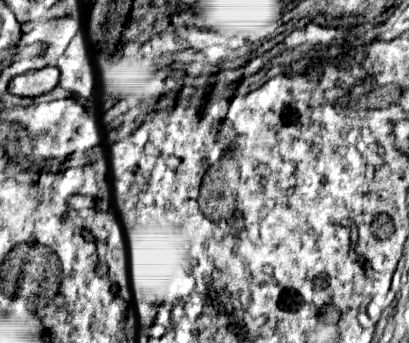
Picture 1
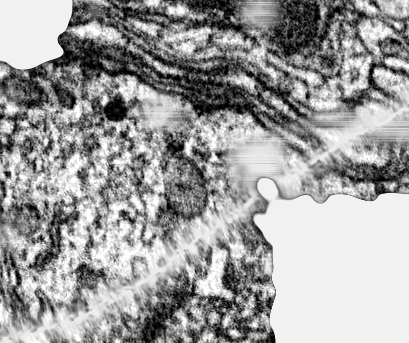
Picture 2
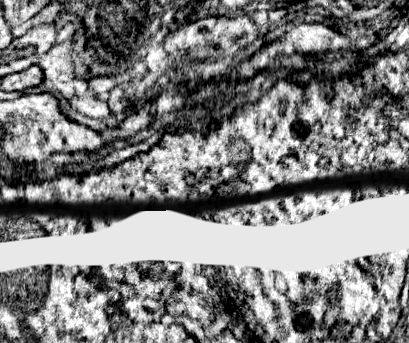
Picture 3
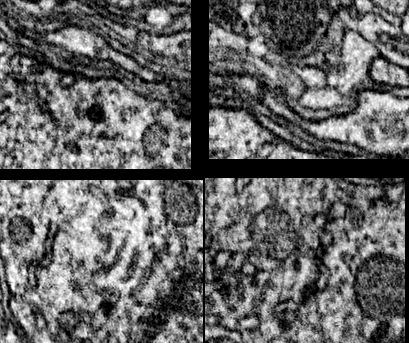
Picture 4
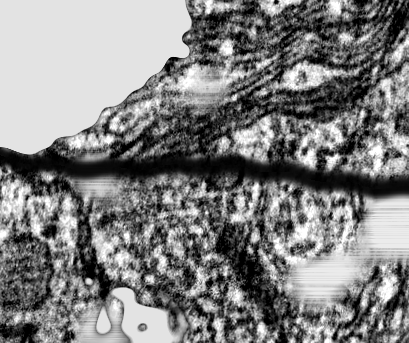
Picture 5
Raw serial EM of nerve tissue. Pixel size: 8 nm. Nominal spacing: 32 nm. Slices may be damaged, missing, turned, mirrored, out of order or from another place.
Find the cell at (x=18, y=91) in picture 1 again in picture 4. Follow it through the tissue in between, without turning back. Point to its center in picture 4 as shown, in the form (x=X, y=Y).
(x=381, y=71)

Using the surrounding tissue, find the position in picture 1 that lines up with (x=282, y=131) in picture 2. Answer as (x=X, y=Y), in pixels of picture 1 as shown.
(x=117, y=138)

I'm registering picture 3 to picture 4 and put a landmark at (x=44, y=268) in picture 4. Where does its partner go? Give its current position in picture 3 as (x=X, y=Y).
(x=364, y=270)

